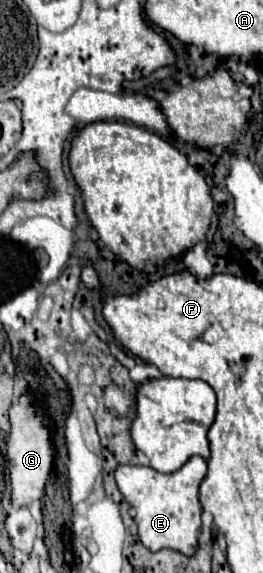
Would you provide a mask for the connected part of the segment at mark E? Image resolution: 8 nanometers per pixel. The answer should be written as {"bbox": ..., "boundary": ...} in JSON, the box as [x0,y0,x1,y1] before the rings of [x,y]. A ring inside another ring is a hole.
{"bbox":[116,457,208,557],"boundary":[[[192,457],[182,469],[170,475],[158,473],[152,467],[136,465],[120,465],[116,469],[118,489],[122,491],[126,501],[136,509],[134,521],[138,523],[138,535],[150,551],[174,549],[186,557],[192,557],[196,553],[202,529],[198,489],[200,479],[204,479],[204,471],[208,471],[208,463],[202,457]]]}

